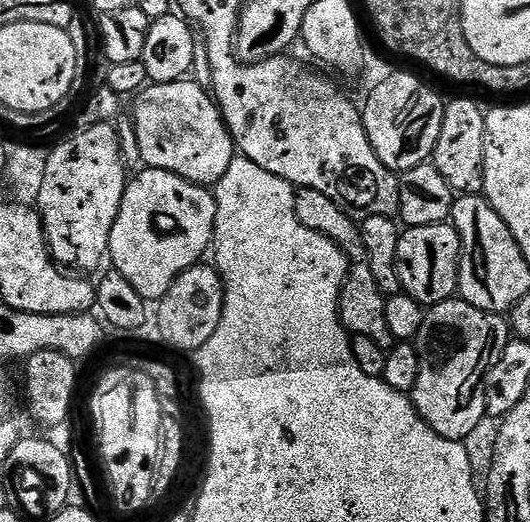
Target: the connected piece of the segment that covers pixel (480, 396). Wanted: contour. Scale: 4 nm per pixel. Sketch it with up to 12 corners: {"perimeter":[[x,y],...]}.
{"perimeter":[[460,298],[426,311],[411,399],[465,442],[509,345],[500,315]]}

